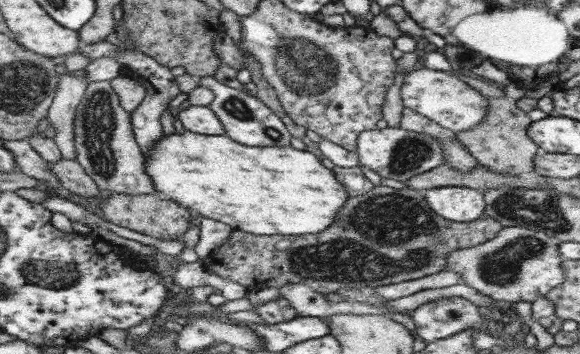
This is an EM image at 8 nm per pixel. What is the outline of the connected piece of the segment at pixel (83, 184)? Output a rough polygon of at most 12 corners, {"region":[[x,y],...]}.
{"region":[[77,160],[50,162],[65,192],[100,197],[100,186]]}

